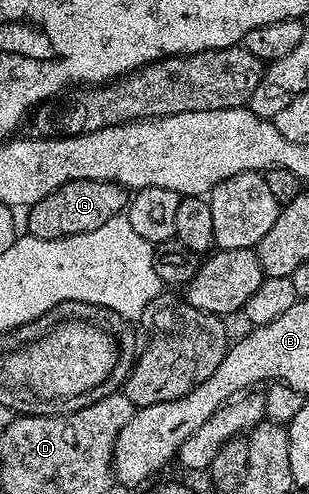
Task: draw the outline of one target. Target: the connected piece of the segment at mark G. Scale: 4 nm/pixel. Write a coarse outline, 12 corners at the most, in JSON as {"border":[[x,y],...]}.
{"border":[[72,180],[29,207],[31,238],[92,232],[123,213],[125,186]]}

